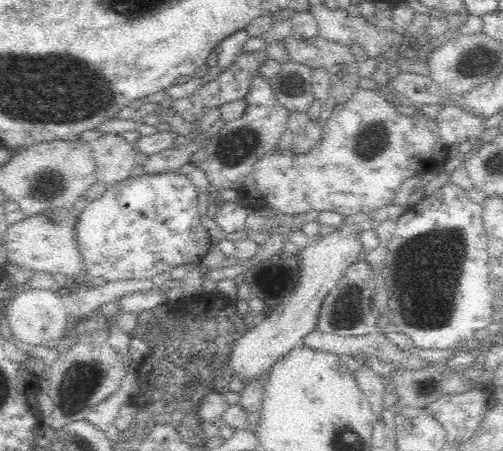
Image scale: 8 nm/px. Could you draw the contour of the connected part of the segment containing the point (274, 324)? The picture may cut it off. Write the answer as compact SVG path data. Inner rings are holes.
M342 223L338 228L322 235L317 241L302 249L299 254L299 280L297 286L281 300L273 312L261 316L259 324L250 331L242 332L242 336L234 340L232 349L228 352L228 365L233 376L243 378L245 384L252 378L269 371L271 366L281 356L295 347L302 346L303 338L313 332L323 299L341 280L345 272L362 260L363 249L359 235L366 227L359 227L357 223Z

